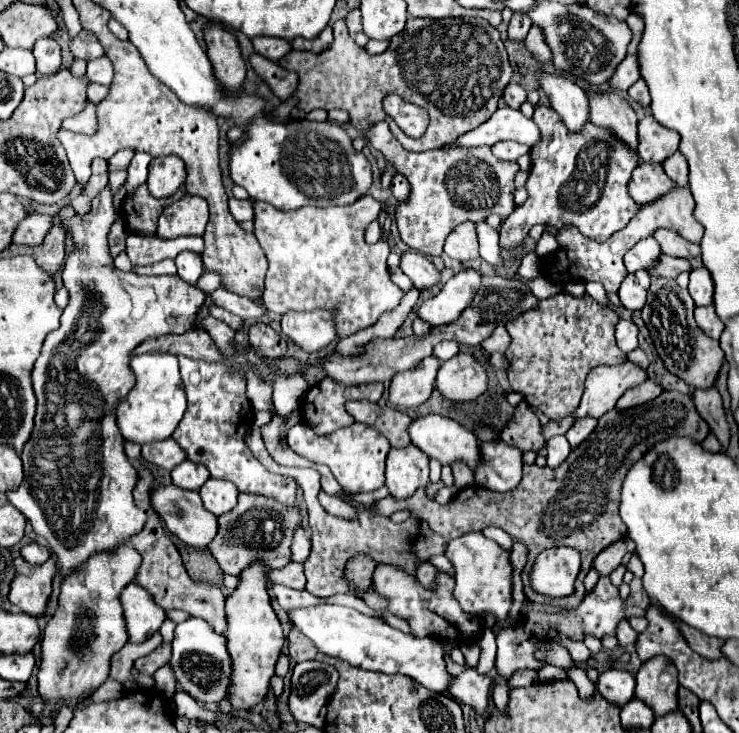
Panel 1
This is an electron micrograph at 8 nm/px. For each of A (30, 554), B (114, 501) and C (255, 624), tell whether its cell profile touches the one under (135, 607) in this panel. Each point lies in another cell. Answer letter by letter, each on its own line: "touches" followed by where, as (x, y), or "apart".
A: apart
B: apart
C: apart

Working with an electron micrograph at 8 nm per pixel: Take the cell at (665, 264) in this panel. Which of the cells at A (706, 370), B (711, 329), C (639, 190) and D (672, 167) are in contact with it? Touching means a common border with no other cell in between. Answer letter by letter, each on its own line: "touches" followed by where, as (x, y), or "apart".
A: touches (664, 276)
B: apart
C: apart
D: apart

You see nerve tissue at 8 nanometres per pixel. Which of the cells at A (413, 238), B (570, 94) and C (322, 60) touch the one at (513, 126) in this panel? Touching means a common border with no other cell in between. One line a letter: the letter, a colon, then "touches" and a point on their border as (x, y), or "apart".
A: touches (472, 146)
B: apart
C: touches (476, 126)

